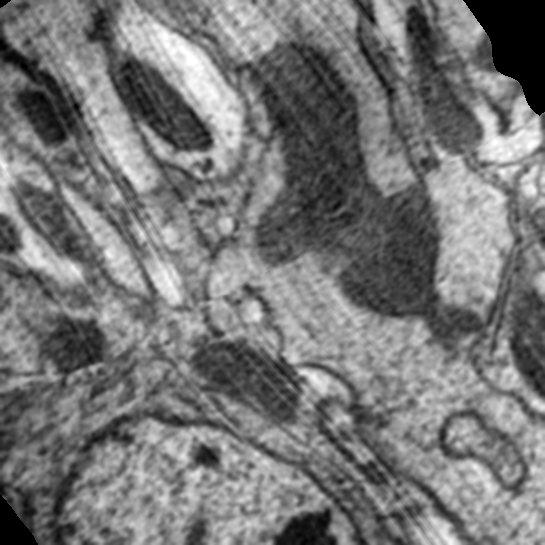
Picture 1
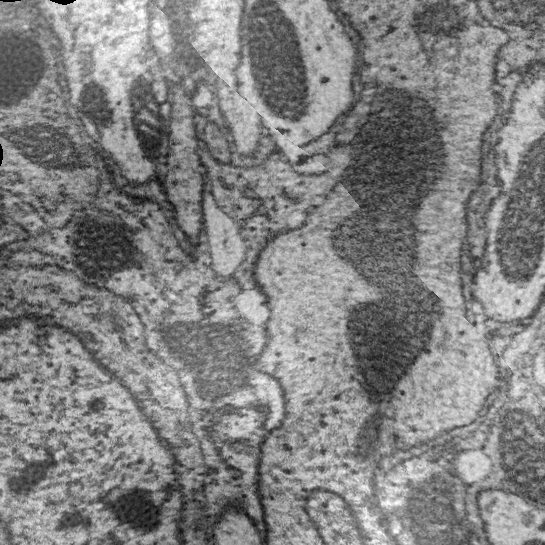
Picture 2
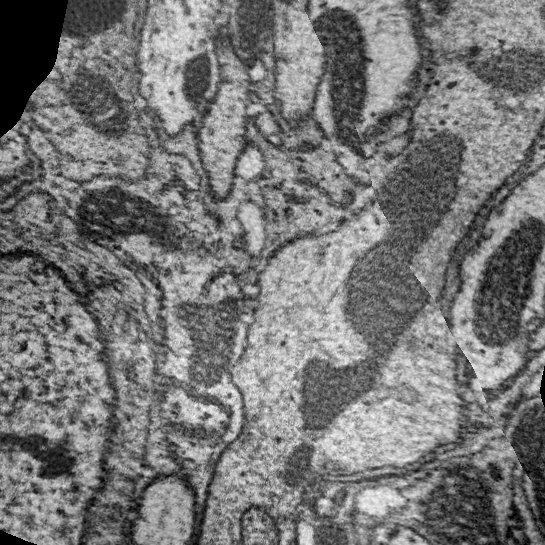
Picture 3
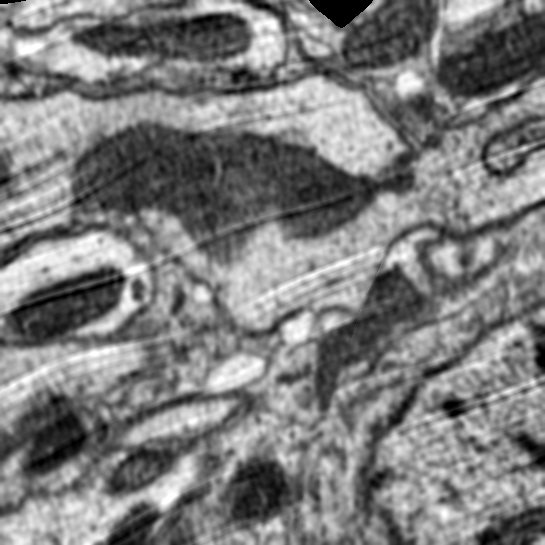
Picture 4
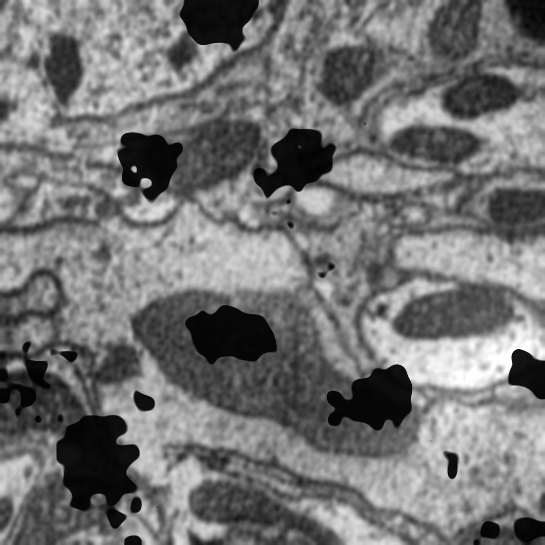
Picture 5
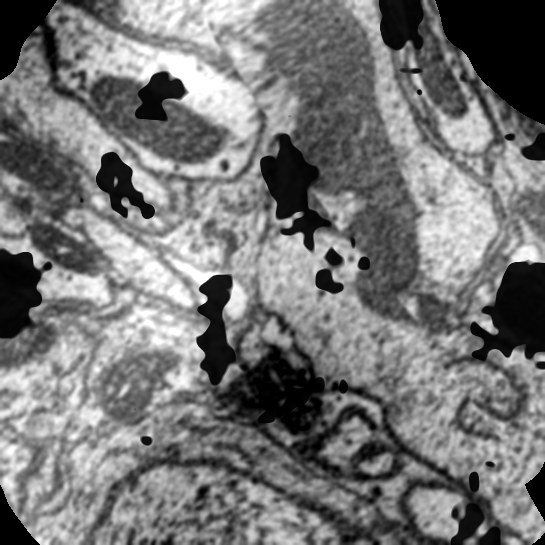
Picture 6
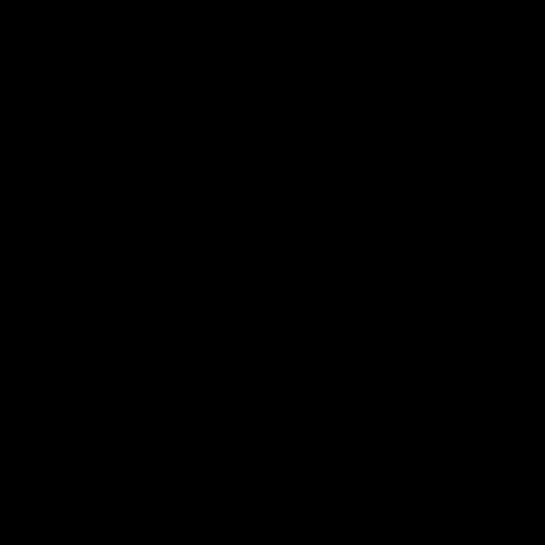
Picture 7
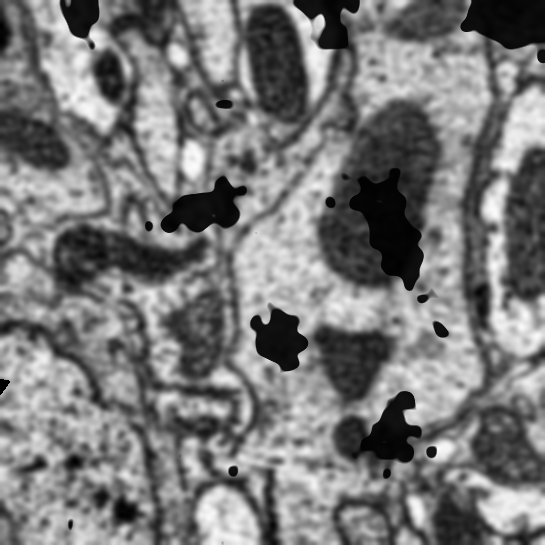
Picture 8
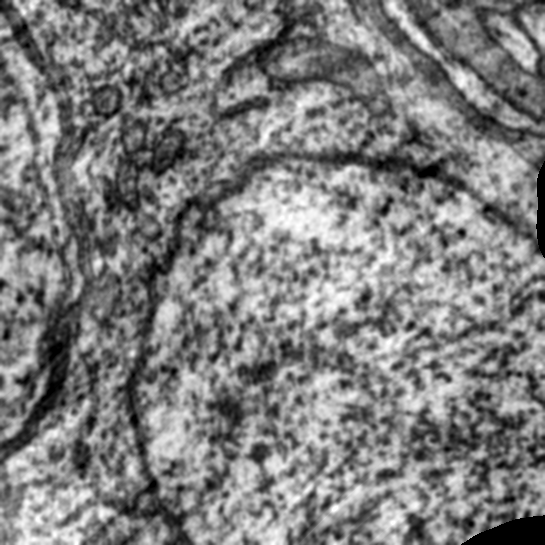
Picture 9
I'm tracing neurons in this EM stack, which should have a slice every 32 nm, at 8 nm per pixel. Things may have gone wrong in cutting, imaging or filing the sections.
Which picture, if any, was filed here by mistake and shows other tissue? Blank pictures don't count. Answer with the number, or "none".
9

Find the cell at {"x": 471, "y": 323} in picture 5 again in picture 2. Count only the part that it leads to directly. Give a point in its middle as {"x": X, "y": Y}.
{"x": 297, "y": 63}

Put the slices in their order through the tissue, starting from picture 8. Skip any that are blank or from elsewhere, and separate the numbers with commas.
8, 3, 6, 2, 4, 1, 5

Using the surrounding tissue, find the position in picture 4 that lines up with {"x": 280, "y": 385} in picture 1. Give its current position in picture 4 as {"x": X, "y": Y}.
{"x": 395, "y": 292}

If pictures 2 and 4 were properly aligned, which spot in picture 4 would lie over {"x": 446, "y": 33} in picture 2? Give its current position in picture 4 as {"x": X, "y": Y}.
{"x": 6, "y": 158}

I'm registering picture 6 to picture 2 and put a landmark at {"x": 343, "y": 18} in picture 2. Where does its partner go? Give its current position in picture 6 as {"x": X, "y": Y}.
{"x": 156, "y": 39}

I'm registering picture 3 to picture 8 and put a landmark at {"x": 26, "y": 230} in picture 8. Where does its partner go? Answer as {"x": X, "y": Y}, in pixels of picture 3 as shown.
{"x": 57, "y": 182}

